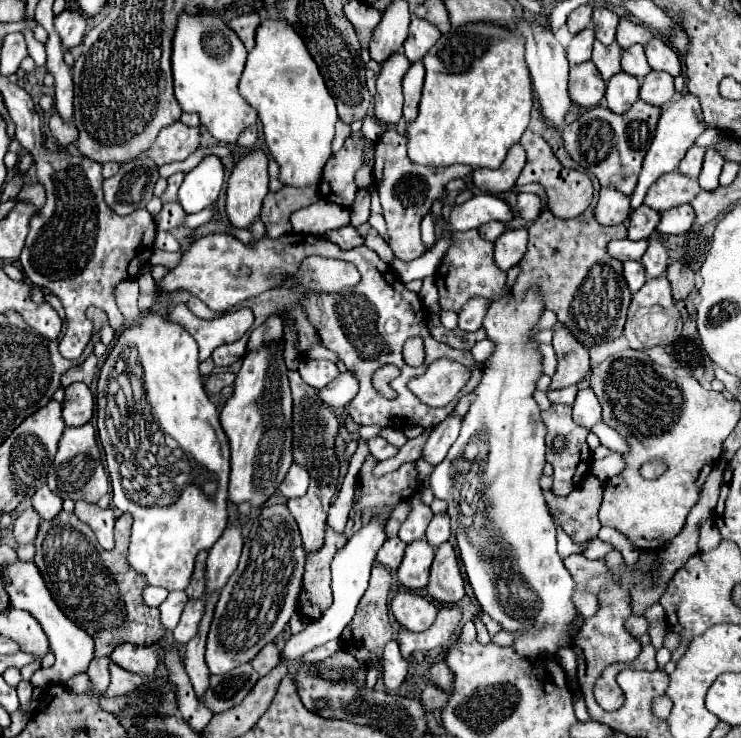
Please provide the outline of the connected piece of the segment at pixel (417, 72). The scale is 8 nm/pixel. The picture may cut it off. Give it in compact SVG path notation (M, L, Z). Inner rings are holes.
M414 62L410 66L410 70L404 74L402 86L404 86L404 120L412 122L418 114L420 94L424 86L424 64L422 62Z

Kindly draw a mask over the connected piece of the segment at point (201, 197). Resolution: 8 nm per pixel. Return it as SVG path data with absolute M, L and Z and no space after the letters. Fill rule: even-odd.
M206 156L194 170L190 170L178 190L178 204L190 214L210 206L222 190L222 162L218 156Z

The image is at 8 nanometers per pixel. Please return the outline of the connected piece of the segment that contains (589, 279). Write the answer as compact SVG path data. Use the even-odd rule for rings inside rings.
M594 204L572 220L558 220L554 214L540 214L528 228L528 252L520 260L520 274L512 292L518 296L528 286L540 286L544 304L558 316L558 322L568 328L582 346L614 340L622 334L626 310L630 304L630 290L622 274L622 262L610 258L606 246L610 240L626 238L626 226L602 226L594 218Z

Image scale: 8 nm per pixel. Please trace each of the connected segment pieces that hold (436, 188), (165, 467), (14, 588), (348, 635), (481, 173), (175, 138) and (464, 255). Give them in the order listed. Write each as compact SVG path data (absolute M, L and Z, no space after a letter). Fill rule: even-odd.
M386 130L376 142L376 162L374 162L374 180L384 208L384 218L390 234L390 248L400 260L414 260L426 248L420 240L420 222L430 212L434 200L446 198L446 184L454 178L464 178L472 172L472 166L450 166L450 168L432 168L418 166L410 162L406 154L406 138L396 130Z
M148 312L142 316L140 324L136 326L130 326L128 330L124 330L120 334L120 338L116 340L116 344L112 346L112 352L108 354L104 366L102 366L102 372L100 372L100 378L98 378L98 398L96 398L96 416L98 416L98 436L100 436L100 442L104 446L104 454L106 454L106 468L108 468L108 476L110 476L110 482L112 482L112 502L114 506L120 510L120 512L126 512L134 518L134 524L132 524L132 536L130 536L130 546L128 546L128 564L138 572L142 574L150 586L162 586L166 588L168 592L174 592L174 590L186 590L186 586L190 584L190 578L192 578L192 572L194 572L194 562L196 562L196 554L200 550L210 550L214 546L214 542L220 538L220 534L224 532L226 524L228 524L228 476L230 476L230 446L228 446L228 438L224 436L222 432L222 426L220 426L220 416L218 416L218 410L216 406L212 404L212 400L208 398L206 390L204 390L204 382L202 382L202 376L198 372L198 346L194 342L194 338L182 330L182 326L178 324L172 324L168 320L164 320L160 314L156 312ZM202 420L202 436L168 436L172 434L174 430L184 430L184 424L188 422L200 422ZM166 438L172 438L176 444L178 444L178 450L182 452L176 452L172 450L172 446L168 446L168 440Z
M16 560L10 566L2 566L2 578L4 578L6 592L10 594L10 604L14 608L28 610L42 624L42 628L50 640L50 648L56 656L56 664L44 672L36 672L30 682L34 686L48 686L48 684L66 682L66 680L74 678L76 674L84 674L88 670L88 664L94 660L94 640L62 614L62 610L50 598L50 592L46 590L46 584L42 582L42 576L38 574L38 568L34 566L34 562Z
M384 566L372 568L372 578L370 578L368 590L362 596L350 626L346 626L346 630L340 636L340 648L342 650L352 652L364 668L376 668L378 672L382 672L382 644L386 644L392 638L392 626L390 626L388 608L386 608L390 580L392 580L390 572Z
M514 144L506 156L506 160L502 162L500 168L496 170L486 170L486 168L476 168L472 172L472 178L474 178L474 184L482 190L482 192L490 192L490 194L496 194L496 192L504 192L504 190L510 190L522 168L524 168L524 162L526 162L526 152L520 144Z
M182 122L166 126L160 130L156 142L146 152L158 166L186 160L198 148L198 128L190 128Z
M478 230L454 232L450 250L446 252L434 278L442 310L452 310L456 314L472 298L500 298L506 286L506 272L498 270L498 266L494 264L494 244L480 238Z

